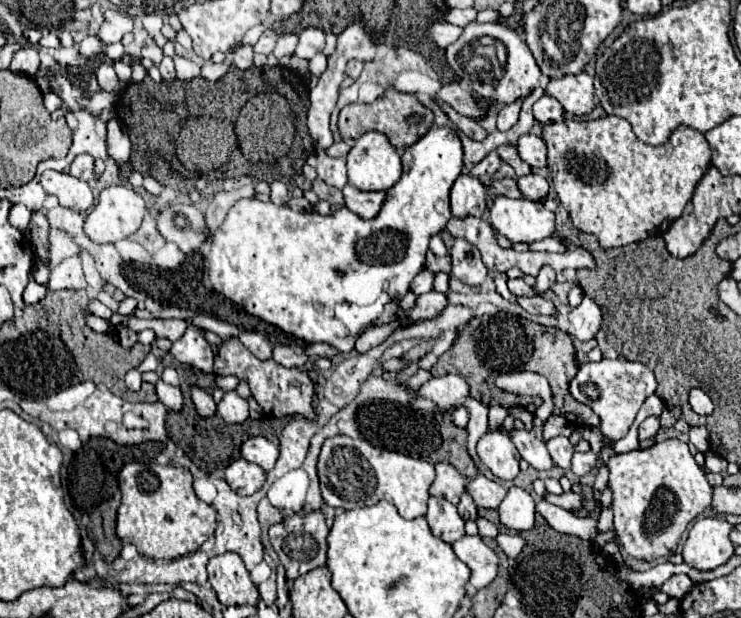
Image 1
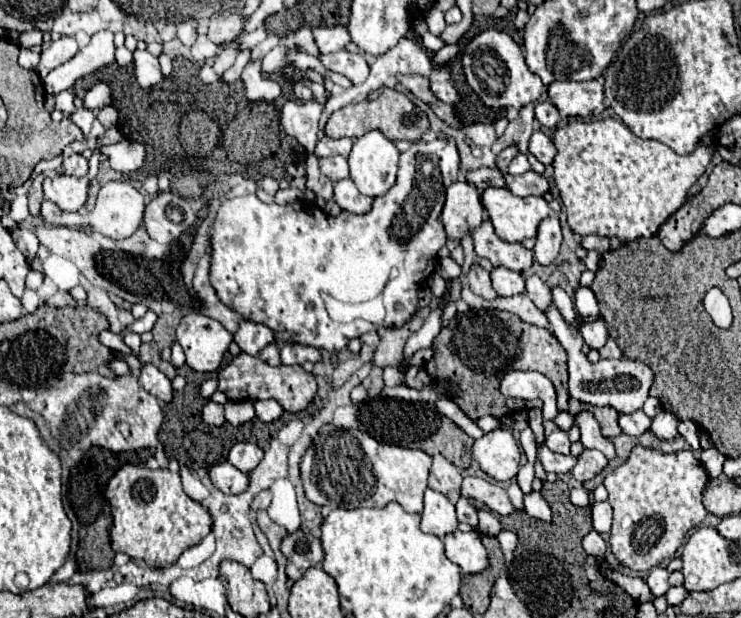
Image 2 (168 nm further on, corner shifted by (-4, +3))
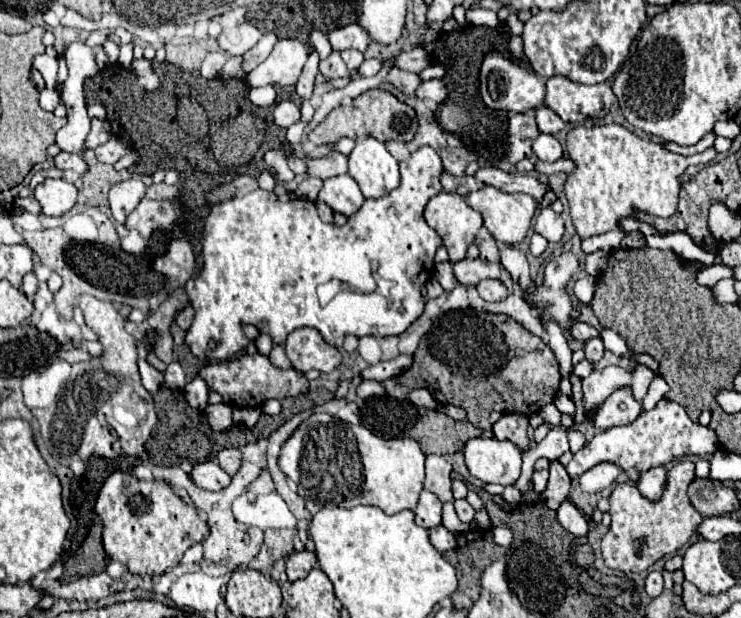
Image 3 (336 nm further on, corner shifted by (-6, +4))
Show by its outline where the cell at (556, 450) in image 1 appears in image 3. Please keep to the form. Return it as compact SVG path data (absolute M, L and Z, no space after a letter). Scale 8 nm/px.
M554 426L546 438L534 448L534 450L528 450L524 454L524 468L522 468L522 478L528 478L528 474L532 472L532 466L530 466L530 456L534 456L534 460L546 456L548 460L556 460L560 458L568 448L568 436L566 436L566 428L564 426Z

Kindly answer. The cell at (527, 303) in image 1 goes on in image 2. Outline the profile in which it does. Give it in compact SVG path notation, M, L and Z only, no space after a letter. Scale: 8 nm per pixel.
M550 307L546 311L546 317L552 325L554 337L560 341L560 345L568 353L568 375L570 375L568 387L570 387L570 395L574 399L578 399L582 403L590 403L590 405L600 405L600 407L610 405L618 413L634 413L634 411L642 409L642 405L648 397L650 385L654 381L654 373L648 365L644 365L640 361L630 361L630 359L620 359L620 361L600 359L598 363L590 363L586 359L586 355L580 351L580 347L582 347L580 333L562 319L558 309Z

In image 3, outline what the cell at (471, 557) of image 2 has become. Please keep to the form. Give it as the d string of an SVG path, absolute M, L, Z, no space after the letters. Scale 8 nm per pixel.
M444 526L430 528L430 542L434 544L434 548L438 552L450 552L450 550L458 550L460 548L456 534L452 534L450 530L446 530Z

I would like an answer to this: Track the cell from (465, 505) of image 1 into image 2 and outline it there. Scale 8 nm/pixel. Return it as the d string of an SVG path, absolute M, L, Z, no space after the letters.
M460 497L458 499L458 503L456 503L456 515L458 515L458 521L468 523L468 525L472 525L476 529L476 525L478 525L476 507L466 497Z

